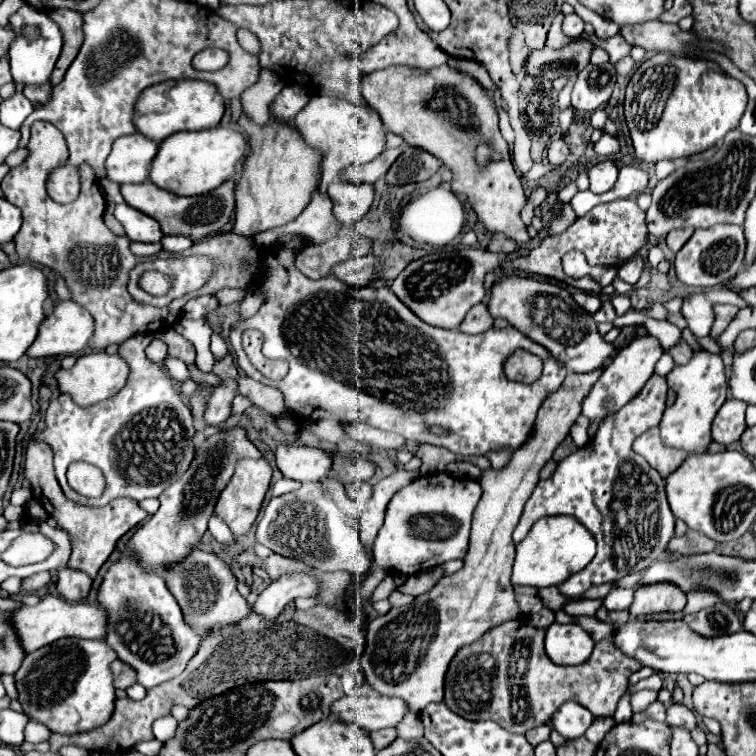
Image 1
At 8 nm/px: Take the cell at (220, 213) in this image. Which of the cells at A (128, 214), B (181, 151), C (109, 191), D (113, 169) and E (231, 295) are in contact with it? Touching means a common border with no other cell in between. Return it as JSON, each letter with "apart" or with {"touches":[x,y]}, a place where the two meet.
{"A":{"touches":[146,215]},"B":{"touches":[187,196]},"C":{"touches":[121,193]},"D":{"touches":[134,183]},"E":"apart"}

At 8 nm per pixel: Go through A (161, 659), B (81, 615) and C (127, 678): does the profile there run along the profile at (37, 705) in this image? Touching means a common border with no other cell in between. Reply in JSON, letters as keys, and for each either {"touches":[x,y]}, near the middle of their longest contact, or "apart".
{"A":{"touches":[111,648]},"B":{"touches":[65,637]},"C":{"touches":[112,674]}}

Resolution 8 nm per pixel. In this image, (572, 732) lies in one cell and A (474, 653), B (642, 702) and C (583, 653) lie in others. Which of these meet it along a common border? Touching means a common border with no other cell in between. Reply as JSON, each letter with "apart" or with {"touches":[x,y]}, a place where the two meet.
{"A":{"touches":[575,702]},"B":"apart","C":"apart"}

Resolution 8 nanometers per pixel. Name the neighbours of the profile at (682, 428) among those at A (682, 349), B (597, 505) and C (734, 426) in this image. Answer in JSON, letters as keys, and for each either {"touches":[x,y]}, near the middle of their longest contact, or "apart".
{"A":{"touches":[687,361]},"B":{"touches":[662,416]},"C":{"touches":[714,418]}}

